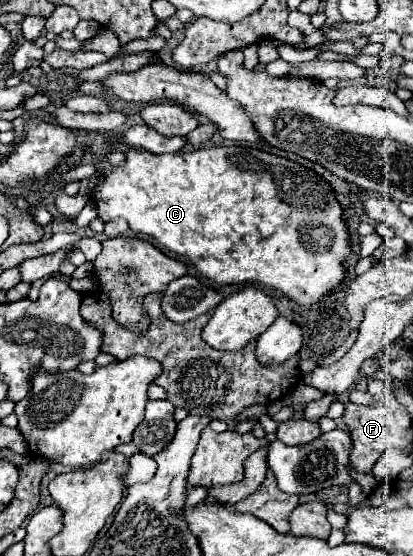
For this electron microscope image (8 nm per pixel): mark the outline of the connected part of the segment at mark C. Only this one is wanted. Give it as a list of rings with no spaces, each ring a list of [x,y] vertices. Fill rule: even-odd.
[[[250,145],[210,147],[210,149],[198,149],[198,151],[182,151],[182,153],[174,153],[174,155],[156,155],[156,153],[150,153],[144,149],[128,149],[124,167],[122,165],[112,167],[112,173],[104,175],[102,183],[98,183],[94,187],[92,199],[94,199],[94,207],[98,211],[98,217],[104,223],[108,223],[110,219],[116,219],[116,217],[124,217],[134,233],[150,235],[160,245],[170,249],[172,253],[184,255],[186,259],[190,259],[196,265],[196,269],[208,281],[212,281],[216,285],[256,283],[256,285],[262,285],[268,289],[282,291],[282,293],[290,295],[290,299],[300,303],[300,305],[312,305],[312,303],[318,303],[324,295],[328,295],[328,291],[332,291],[332,287],[338,287],[344,279],[344,261],[348,259],[348,253],[350,253],[350,237],[348,237],[348,229],[342,221],[342,207],[336,201],[332,187],[322,177],[318,177],[314,171],[304,169],[300,163],[294,163],[290,159],[260,151],[260,149],[250,147]]]

